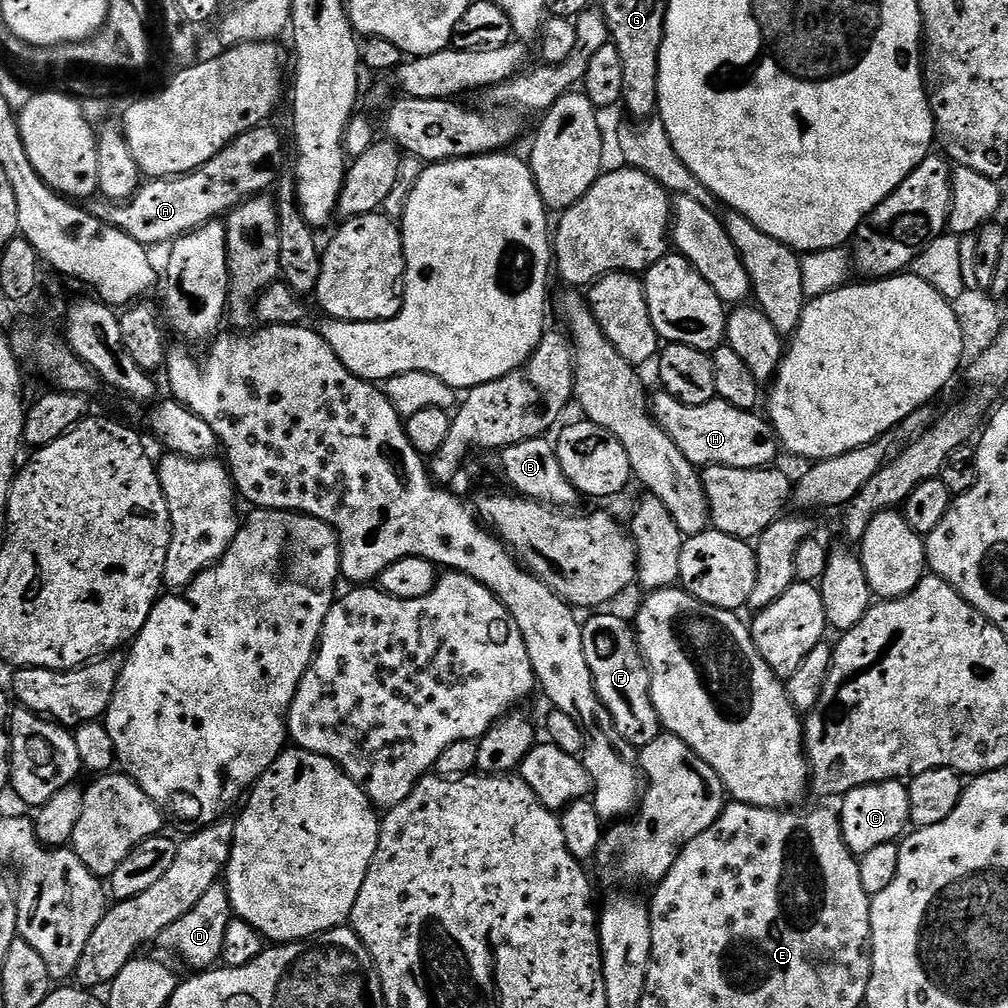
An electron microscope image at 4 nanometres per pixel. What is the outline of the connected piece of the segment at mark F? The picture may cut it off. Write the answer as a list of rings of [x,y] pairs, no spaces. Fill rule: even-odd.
[[[592,614],[589,620],[585,619],[582,624],[582,650],[586,650],[586,662],[590,666],[590,674],[594,678],[594,686],[596,687],[596,693],[598,698],[603,702],[610,710],[612,715],[612,721],[614,726],[618,730],[618,734],[622,734],[622,738],[626,738],[626,742],[630,742],[636,749],[642,749],[650,742],[654,742],[654,738],[658,738],[662,734],[662,725],[660,723],[660,715],[658,710],[654,706],[652,701],[652,675],[648,673],[648,664],[644,660],[644,654],[640,651],[640,643],[636,640],[636,629],[631,623],[628,624],[620,616],[596,616],[600,614]]]

